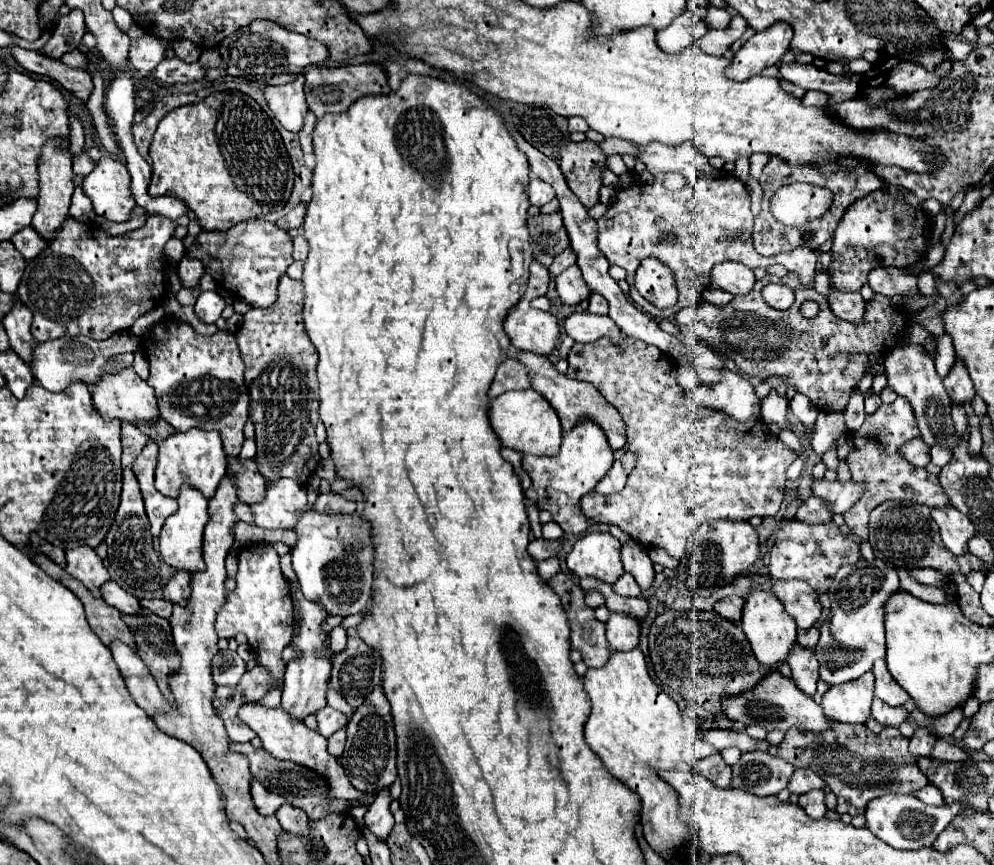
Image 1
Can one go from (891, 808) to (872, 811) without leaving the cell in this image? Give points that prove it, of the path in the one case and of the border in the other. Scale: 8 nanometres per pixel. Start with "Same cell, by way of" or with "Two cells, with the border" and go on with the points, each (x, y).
Same cell, by way of (879, 806)

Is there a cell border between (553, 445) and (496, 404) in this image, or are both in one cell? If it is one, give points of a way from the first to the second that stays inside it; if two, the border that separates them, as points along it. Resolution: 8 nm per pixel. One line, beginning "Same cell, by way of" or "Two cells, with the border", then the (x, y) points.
Same cell, by way of (539, 434), (511, 419)

